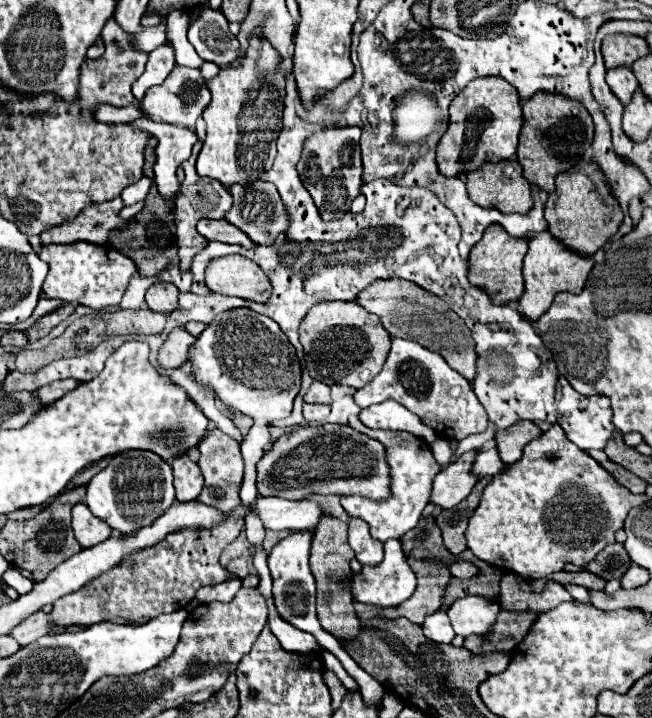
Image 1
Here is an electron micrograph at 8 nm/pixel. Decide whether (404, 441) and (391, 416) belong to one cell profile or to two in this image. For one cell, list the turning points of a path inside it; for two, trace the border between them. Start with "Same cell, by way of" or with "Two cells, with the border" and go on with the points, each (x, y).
Two cells, with the border (359, 416), (360, 420), (368, 428), (411, 432), (425, 440), (425, 443), (431, 445)

